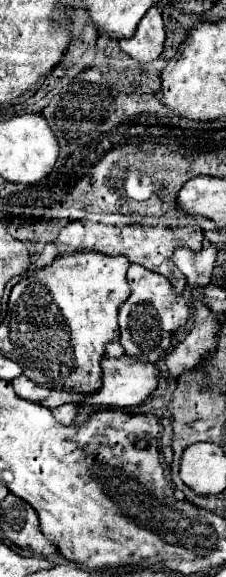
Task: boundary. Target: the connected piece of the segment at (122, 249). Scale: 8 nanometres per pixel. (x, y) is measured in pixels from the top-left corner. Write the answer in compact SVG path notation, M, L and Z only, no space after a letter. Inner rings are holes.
M97 215L93 221L89 223L81 223L81 221L75 221L75 223L67 223L63 229L61 229L61 235L57 235L55 243L59 245L59 253L57 257L61 255L67 255L67 253L77 253L77 251L95 251L95 253L103 253L103 255L125 255L129 259L129 263L137 263L149 271L155 271L155 273L161 273L169 279L169 283L175 287L175 293L183 293L185 287L187 287L187 281L183 277L183 273L175 267L175 263L171 261L173 257L173 251L179 249L179 247L187 247L191 251L199 251L203 247L203 233L201 229L197 227L165 227L165 225L151 225L151 227L145 227L145 225L127 225L127 217L125 215Z

